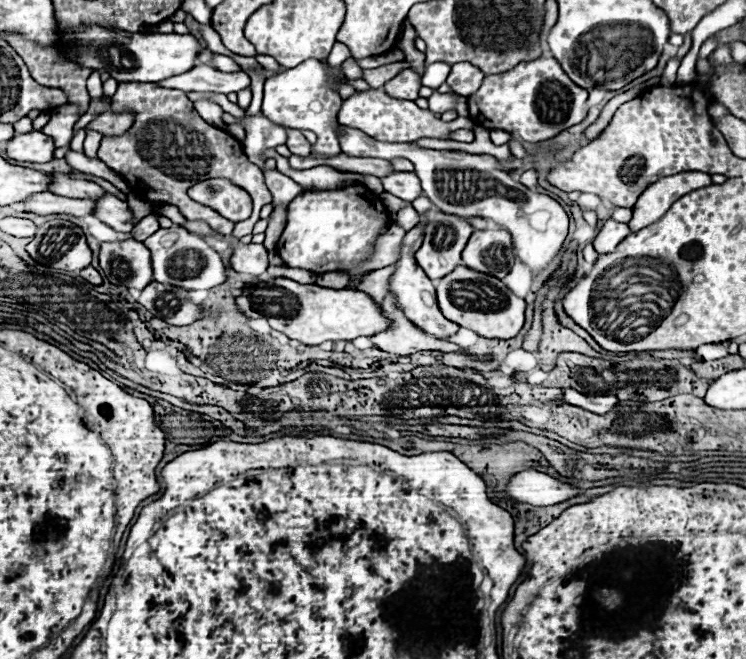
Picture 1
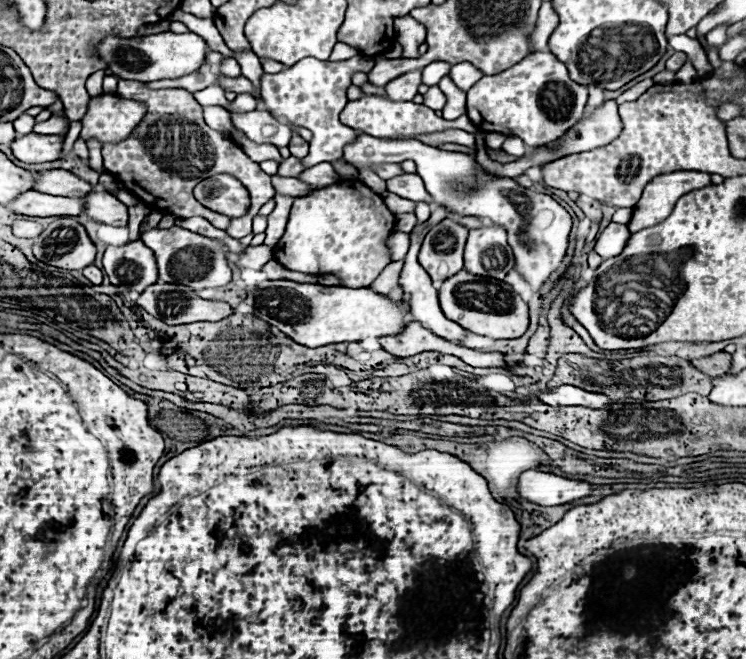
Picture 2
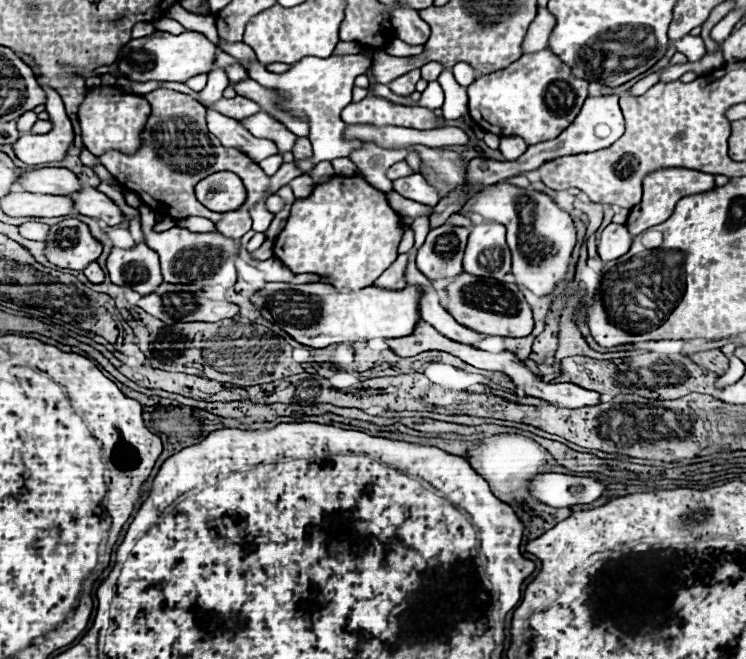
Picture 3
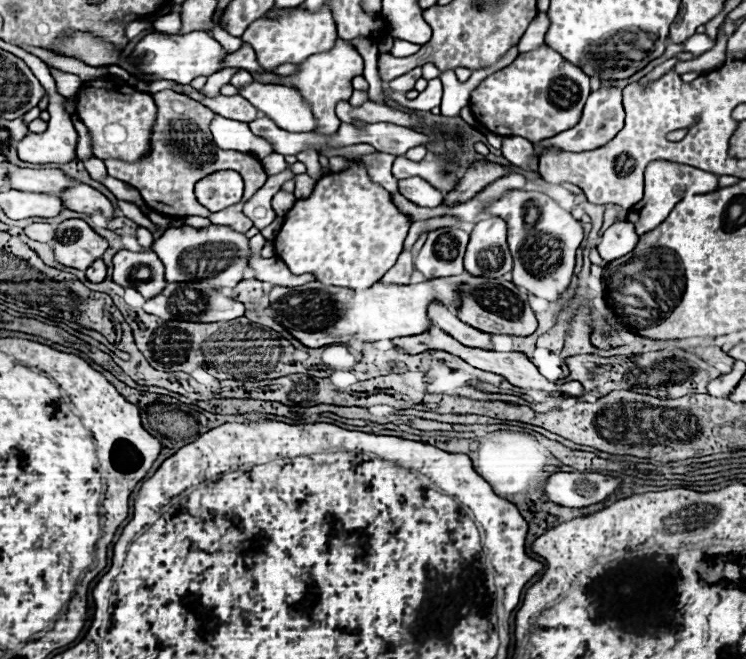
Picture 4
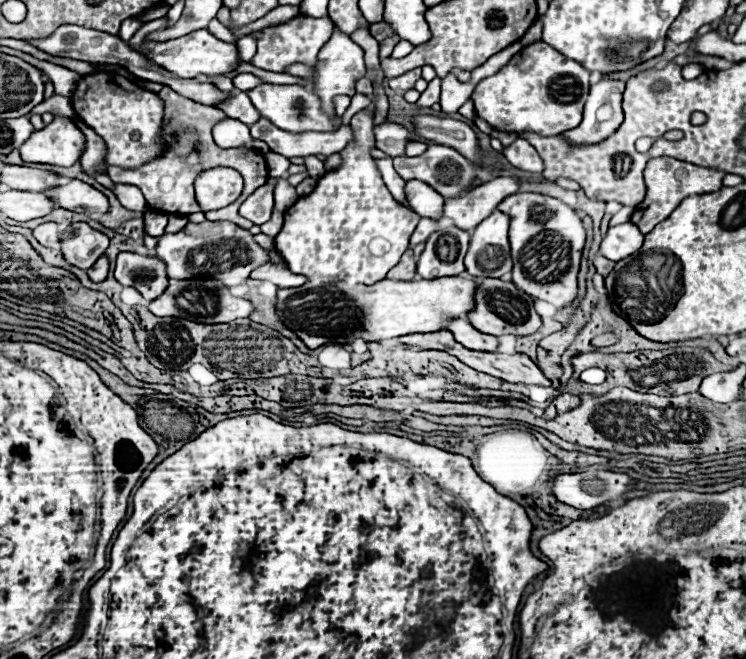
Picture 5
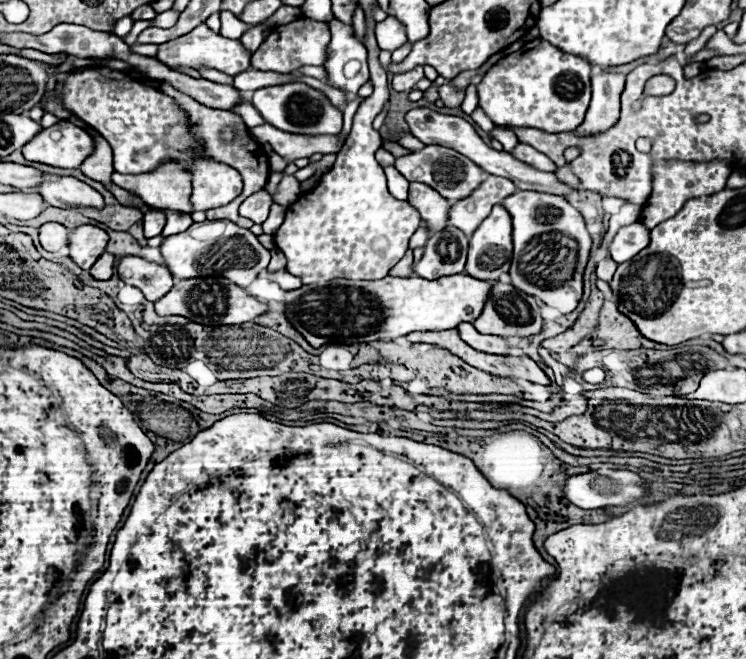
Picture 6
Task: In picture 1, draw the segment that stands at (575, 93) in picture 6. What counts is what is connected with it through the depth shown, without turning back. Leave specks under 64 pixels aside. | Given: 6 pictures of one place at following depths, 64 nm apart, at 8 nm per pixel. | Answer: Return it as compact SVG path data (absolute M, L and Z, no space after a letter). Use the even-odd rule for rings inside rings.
M540 56L522 62L504 74L484 76L480 88L468 98L470 118L488 130L506 130L524 142L542 142L558 136L562 130L580 124L586 116L588 90L578 88L552 56Z

